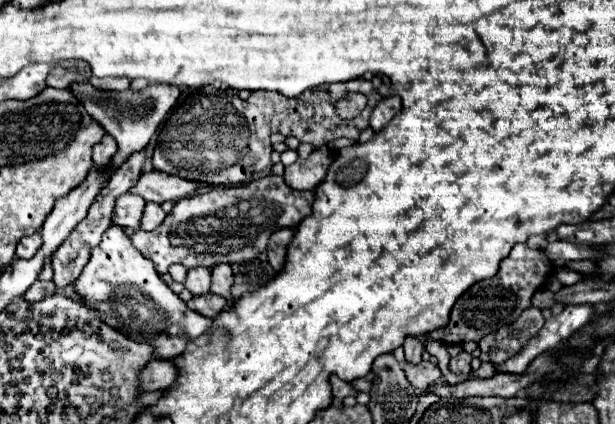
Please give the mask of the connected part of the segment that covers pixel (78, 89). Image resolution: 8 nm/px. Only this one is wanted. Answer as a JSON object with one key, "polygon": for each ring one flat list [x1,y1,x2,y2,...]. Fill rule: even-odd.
{"polygon":[[74,80,70,82,68,90,76,96,76,100,80,100,86,112,92,118,96,118,96,122,116,140,118,150,116,150,116,156,112,156,112,172,120,168,120,164,128,160,128,156,146,148,158,124,166,119,171,111,170,108,177,103,178,96,180,96,178,86,172,86,172,84,148,84,140,92,124,90,124,92,114,94,114,100,112,100,112,92,94,88,88,80]]}

